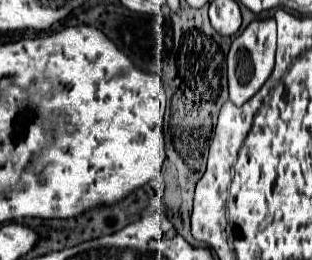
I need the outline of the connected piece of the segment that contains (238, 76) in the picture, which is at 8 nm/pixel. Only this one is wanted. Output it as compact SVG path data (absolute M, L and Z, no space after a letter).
M255 20L251 22L231 44L227 64L229 64L229 100L235 106L245 104L269 78L275 60L275 20Z

